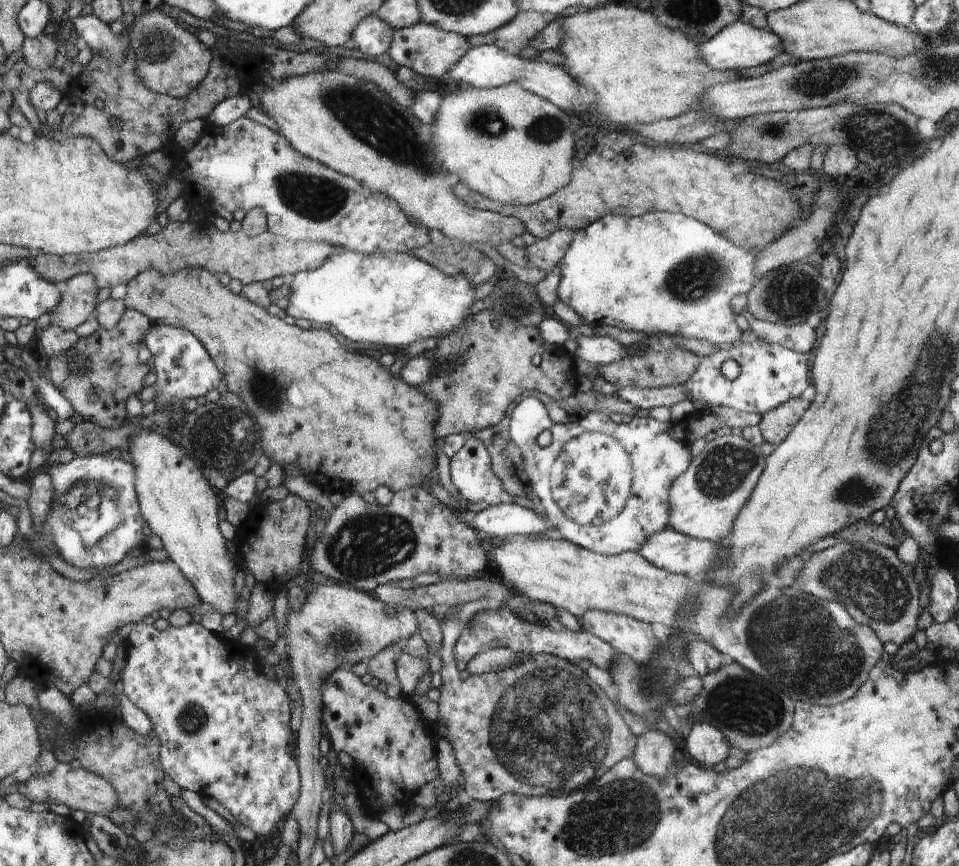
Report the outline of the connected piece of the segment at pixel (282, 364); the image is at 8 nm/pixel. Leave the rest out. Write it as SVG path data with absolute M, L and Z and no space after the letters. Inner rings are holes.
M183 268L171 275L164 275L157 270L144 271L136 275L128 286L128 295L123 300L125 308L134 309L145 314L153 324L174 325L190 331L199 337L204 348L210 353L212 360L218 365L223 373L223 382L226 381L229 391L234 393L248 408L249 413L255 416L261 428L263 454L283 467L287 464L296 463L301 466L301 474L311 482L317 484L325 491L345 491L362 495L368 491L375 491L378 487L388 487L396 491L407 488L420 487L426 474L430 474L436 468L436 442L434 442L434 424L438 424L439 408L434 401L420 387L409 385L401 376L393 378L388 369L381 367L380 363L371 356L355 352L349 352L344 345L323 328L313 327L301 329L298 325L289 325L284 319L270 315L265 308L254 304L241 294L237 295L230 291L228 286L220 283L220 276L203 268Z

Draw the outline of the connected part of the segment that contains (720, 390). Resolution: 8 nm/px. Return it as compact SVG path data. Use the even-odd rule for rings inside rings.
M762 339L737 346L732 344L728 348L716 348L710 357L701 357L696 372L682 385L689 392L689 400L693 402L700 400L712 407L728 407L741 413L763 415L787 400L800 397L808 388L810 382L806 356ZM730 359L740 366L740 375L734 380L724 377L721 371L722 364Z

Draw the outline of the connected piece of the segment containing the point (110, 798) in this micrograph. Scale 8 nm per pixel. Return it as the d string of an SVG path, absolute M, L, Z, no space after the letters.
M58 763L51 773L43 776L35 775L20 783L17 790L26 796L30 802L48 802L48 804L66 804L68 808L92 812L95 815L106 815L119 807L119 796L114 786L98 773L84 768L74 769L69 763Z

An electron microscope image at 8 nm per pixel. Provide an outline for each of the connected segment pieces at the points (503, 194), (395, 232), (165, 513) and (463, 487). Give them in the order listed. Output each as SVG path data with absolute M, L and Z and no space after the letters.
M508 83L489 89L479 89L475 86L458 84L456 90L448 92L441 97L439 109L436 111L434 120L431 122L434 139L431 142L431 156L433 161L447 173L455 172L458 174L459 186L466 185L474 192L480 193L482 196L488 197L490 200L501 202L505 205L529 205L538 201L547 199L550 195L554 195L561 188L567 186L571 182L572 163L575 154L575 132L576 124L570 122L572 115L562 112L558 105L554 106L552 101L548 102L544 97L540 98L536 93L528 92L520 83Z
M241 116L227 124L226 127L216 127L207 125L203 130L202 136L197 140L197 143L191 149L185 149L185 155L183 157L184 162L188 162L188 168L194 175L194 184L188 186L185 184L185 189L180 196L186 196L186 201L190 204L199 204L205 209L212 212L218 212L220 206L228 210L228 212L234 212L234 210L250 211L253 208L260 207L267 213L267 230L275 233L278 236L285 236L293 241L303 240L315 240L330 243L335 251L340 250L353 250L361 252L367 255L388 255L390 253L401 252L412 254L417 248L425 247L429 242L428 229L418 222L412 222L412 219L406 216L403 209L396 202L396 199L389 196L382 195L380 193L373 193L369 191L367 186L364 186L360 181L354 180L351 176L344 173L336 172L335 169L331 169L328 165L322 164L319 160L314 160L311 157L304 156L303 153L299 153L290 141L281 133L262 125L257 121L253 121L246 116Z
M142 429L131 436L124 454L136 471L135 491L143 519L160 537L169 558L194 585L205 608L213 606L224 615L232 613L236 604L236 570L220 534L218 500L210 483L182 445L152 429Z
M470 435L467 442L460 448L458 454L452 457L450 462L451 480L458 490L458 494L466 502L476 504L488 504L488 506L499 505L500 503L514 503L521 493L511 493L504 488L503 480L494 472L490 461L491 453L487 451L486 445L477 436Z

